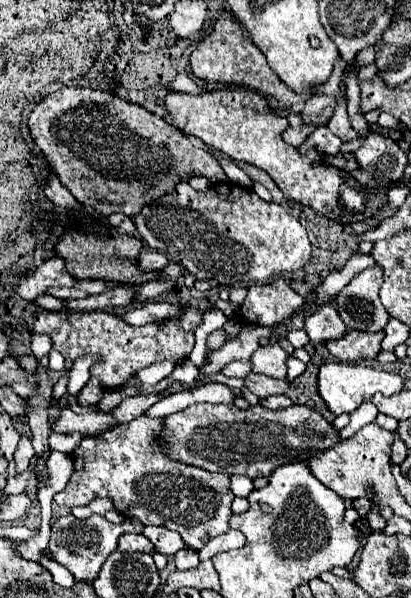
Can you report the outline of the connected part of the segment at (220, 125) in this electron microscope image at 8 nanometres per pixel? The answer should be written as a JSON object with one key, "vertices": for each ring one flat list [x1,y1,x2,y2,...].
{"vertices":[[235,88,235,90,213,90,203,94,167,92,161,98,161,102,167,110,167,118,165,118,167,124,175,126,183,134,191,134,199,138,207,146,217,148,219,152,227,154,233,160,241,160,265,170,287,198,313,208,317,214,323,214,323,216,337,214,341,216,343,222,359,222,375,216,377,210,387,202,387,196,379,196,377,192,371,192,371,198,363,214,347,212,339,204,343,172,331,166,325,166,321,162,321,154,315,150,311,150,307,156,301,156,297,148,285,144,281,138,281,132,287,128,287,118,273,114,267,106,267,100,251,90]]}

